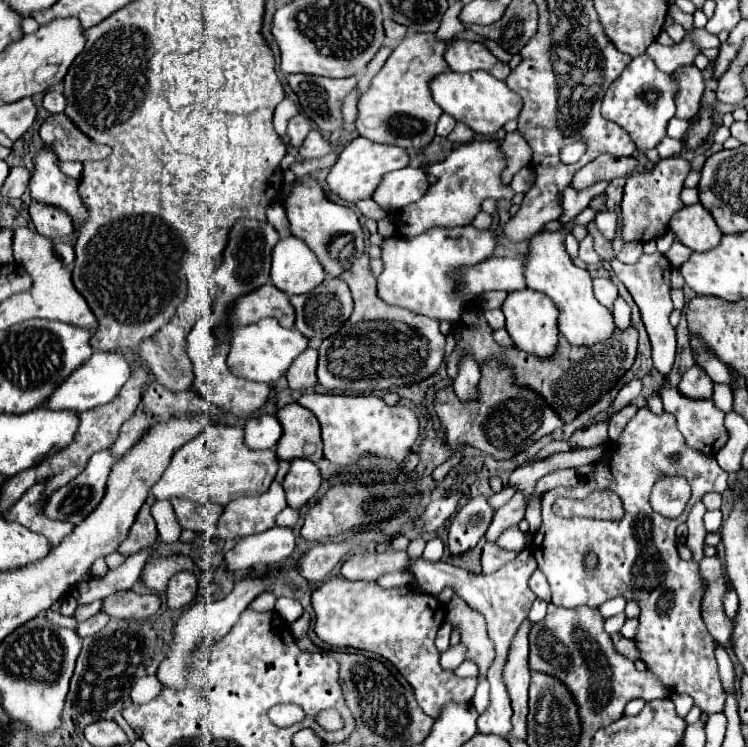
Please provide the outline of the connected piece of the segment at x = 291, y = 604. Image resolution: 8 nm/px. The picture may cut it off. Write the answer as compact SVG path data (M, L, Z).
M278 598L274 610L288 624L292 624L294 620L298 620L302 616L302 612L304 612L302 606L300 606L300 602L298 600L292 600L292 598Z

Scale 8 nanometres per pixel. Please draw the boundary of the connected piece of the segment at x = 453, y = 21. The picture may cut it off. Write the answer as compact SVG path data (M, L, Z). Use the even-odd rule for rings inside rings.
M456 2L456 4L452 4L446 10L446 14L442 17L441 24L435 32L439 40L450 39L456 34L466 30L465 26L458 20L458 15L462 8L464 8L464 4L462 2Z

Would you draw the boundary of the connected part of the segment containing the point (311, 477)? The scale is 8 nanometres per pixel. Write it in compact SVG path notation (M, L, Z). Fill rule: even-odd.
M302 458L290 462L290 472L282 482L286 490L288 506L292 510L302 510L318 494L320 484L322 484L322 476L314 462L306 462Z

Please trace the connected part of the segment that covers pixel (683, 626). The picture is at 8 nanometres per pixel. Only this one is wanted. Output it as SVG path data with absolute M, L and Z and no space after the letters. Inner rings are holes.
M642 406L642 408L636 412L636 416L626 424L626 428L622 430L620 438L610 446L610 450L606 450L606 452L594 462L594 468L596 468L596 472L586 474L586 476L598 476L598 484L600 484L600 486L610 488L610 490L614 490L616 494L624 494L624 500L622 500L622 504L624 504L624 518L622 518L622 520L560 518L560 516L556 516L556 514L552 512L552 506L550 506L550 510L544 510L544 506L542 506L542 526L540 526L540 530L538 530L538 532L534 534L534 538L532 538L530 552L534 554L534 558L536 558L536 562L538 562L538 568L546 574L546 578L548 578L548 582L550 582L552 602L558 604L558 606L564 606L564 608L574 608L574 606L580 606L580 604L586 604L586 606L590 606L590 608L598 608L602 602L606 602L606 600L610 600L610 598L616 598L616 596L622 596L622 598L626 598L626 600L636 600L638 606L640 606L640 634L636 636L636 646L638 646L638 650L640 650L640 660L646 664L646 668L648 668L650 672L654 672L654 674L662 680L662 684L664 684L668 690L672 690L672 692L682 692L682 694L692 696L692 698L694 698L694 704L696 704L704 714L722 712L722 710L724 710L724 702L726 702L726 694L724 694L724 690L722 690L720 676L718 676L718 664L716 664L716 656L714 656L714 638L708 634L708 630L706 630L706 626L704 626L704 622L702 622L702 616L700 616L700 602L702 602L702 594L706 592L706 580L700 578L700 574L698 574L698 564L696 564L696 562L684 562L684 560L678 556L678 550L676 550L676 528L678 528L682 522L686 522L690 508L692 508L698 500L702 500L704 494L708 494L708 492L720 492L720 494L722 494L722 492L726 490L728 474L718 466L716 458L706 458L706 456L702 456L700 452L696 452L696 450L692 450L692 448L686 446L684 436L682 436L680 430L676 428L676 422L674 422L674 416L672 416L672 414L662 412L662 414L658 416L658 414L652 414L648 406ZM662 474L664 474L664 476L666 476L666 474L672 474L672 476L678 474L678 476L684 476L684 478L692 484L690 502L686 504L686 510L684 510L678 518L662 518L662 514L656 514L656 512L652 510L652 506L650 506L650 490L652 490L652 484L654 484ZM586 554L594 554L594 556L596 556L596 566L594 566L592 570L586 568L586 562L584 562Z

